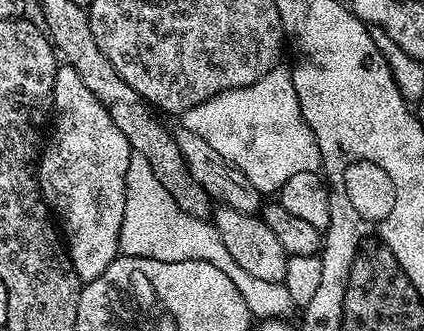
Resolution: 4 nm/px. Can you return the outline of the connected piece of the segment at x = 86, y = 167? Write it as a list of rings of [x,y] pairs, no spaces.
[[[56,66],[53,101],[55,132],[50,132],[37,164],[39,190],[57,216],[77,277],[83,283],[92,283],[121,254],[119,238],[127,208],[127,170],[133,152],[125,133],[113,125],[113,117],[89,93],[77,69]]]

